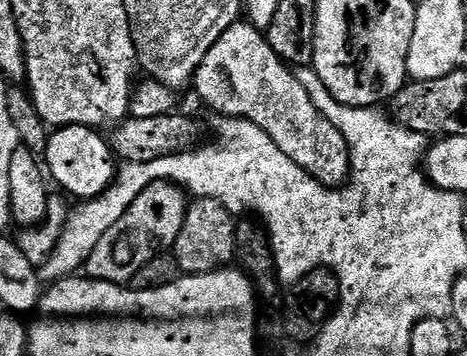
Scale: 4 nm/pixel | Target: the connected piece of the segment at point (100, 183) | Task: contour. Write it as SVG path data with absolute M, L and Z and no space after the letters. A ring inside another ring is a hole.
M61 126L52 129L47 139L46 173L52 183L55 181L65 193L72 194L75 200L95 198L105 193L115 180L117 159L111 152L110 141L99 134L102 133L90 126Z

